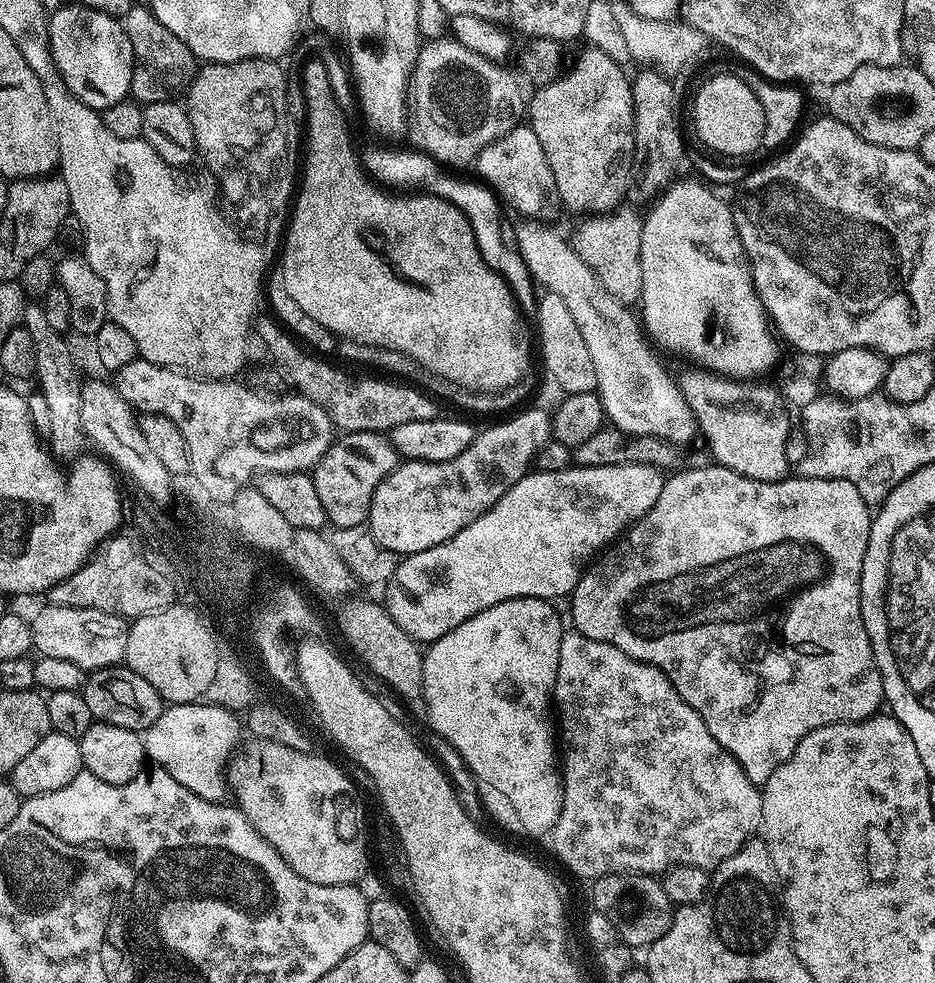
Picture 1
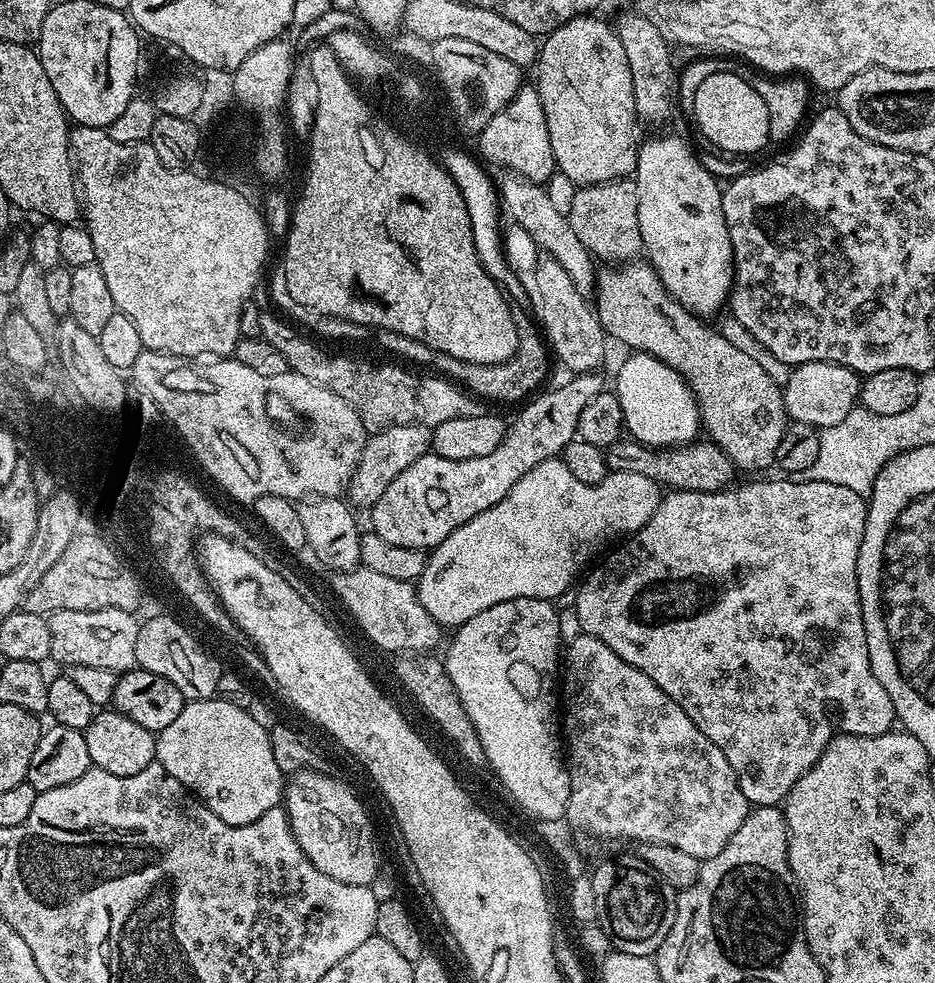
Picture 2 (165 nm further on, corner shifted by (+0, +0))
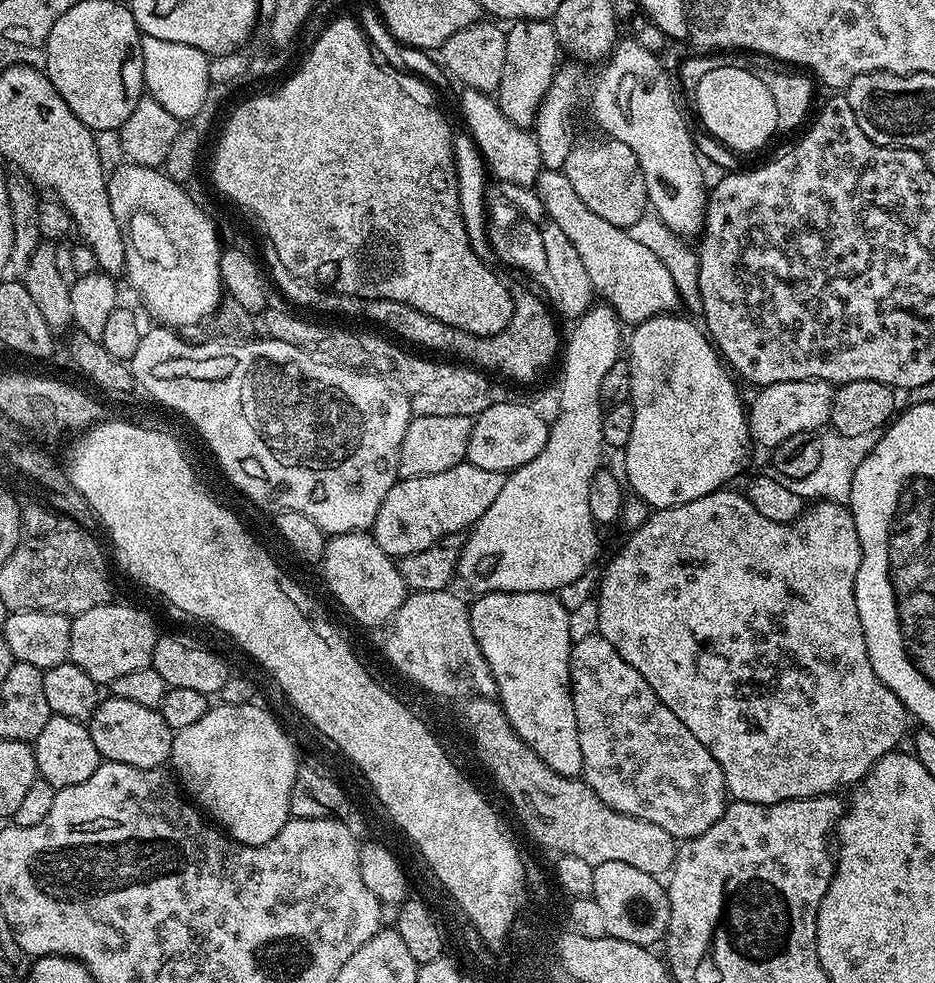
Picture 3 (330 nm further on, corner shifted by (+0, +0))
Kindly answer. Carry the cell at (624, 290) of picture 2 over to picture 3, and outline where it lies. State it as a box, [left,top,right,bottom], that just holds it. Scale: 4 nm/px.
[534,170,681,326]

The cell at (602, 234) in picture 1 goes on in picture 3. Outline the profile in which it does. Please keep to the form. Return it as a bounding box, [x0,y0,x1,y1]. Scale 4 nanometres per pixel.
[562,138,649,230]

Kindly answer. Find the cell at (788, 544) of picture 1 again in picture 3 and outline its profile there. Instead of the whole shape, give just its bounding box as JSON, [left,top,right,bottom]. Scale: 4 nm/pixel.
[594,490,910,804]

